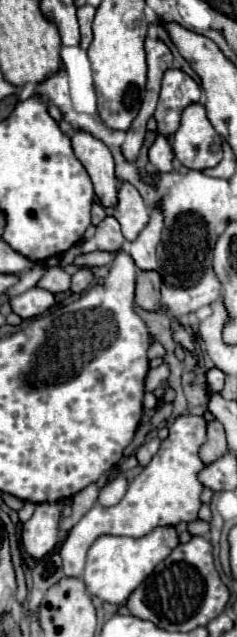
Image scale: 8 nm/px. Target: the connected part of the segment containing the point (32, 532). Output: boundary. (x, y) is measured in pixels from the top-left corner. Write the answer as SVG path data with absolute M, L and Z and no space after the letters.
M39 503L33 517L23 523L21 543L33 559L43 559L47 553L57 549L61 539L59 519L61 507L57 503Z

